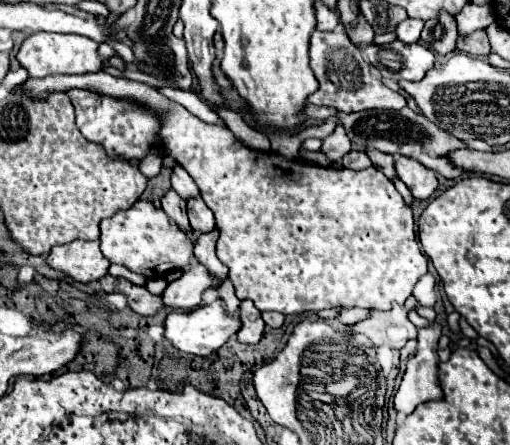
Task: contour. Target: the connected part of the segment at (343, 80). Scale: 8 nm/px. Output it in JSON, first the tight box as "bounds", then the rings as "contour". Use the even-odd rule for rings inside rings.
{"bounds":[307,31,407,113],"contour":[[[313,31],[311,35],[311,69],[319,81],[319,91],[313,93],[307,101],[313,105],[333,107],[345,113],[365,111],[365,109],[393,109],[399,111],[407,105],[407,97],[399,91],[389,89],[383,81],[375,79],[369,71],[369,65],[363,63],[359,47],[351,45],[345,33],[323,33]]]}

